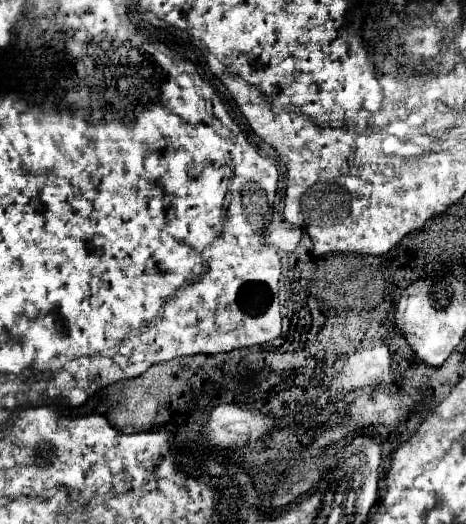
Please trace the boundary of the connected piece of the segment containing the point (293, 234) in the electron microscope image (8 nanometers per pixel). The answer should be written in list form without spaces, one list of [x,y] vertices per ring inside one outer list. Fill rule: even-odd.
[[[278,224],[276,228],[272,228],[266,234],[266,242],[270,246],[276,246],[282,252],[294,252],[294,248],[298,246],[302,236],[302,230],[298,226],[290,226],[290,224]]]

